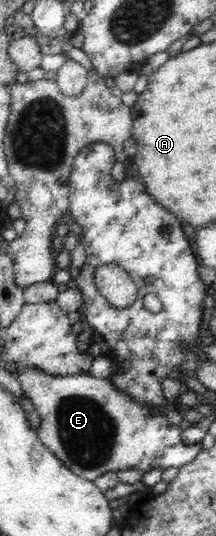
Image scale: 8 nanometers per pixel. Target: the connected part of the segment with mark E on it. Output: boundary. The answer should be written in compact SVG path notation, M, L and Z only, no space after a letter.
M28 369L28 371L16 371L16 378L19 380L19 384L22 386L22 389L25 391L25 394L34 403L35 409L36 411L38 411L38 414L41 417L40 427L36 431L38 433L38 438L42 441L42 444L44 444L45 447L48 448L49 451L52 452L54 455L57 455L57 458L62 461L62 464L68 467L75 475L81 476L83 479L88 479L90 482L94 482L94 479L96 479L96 477L100 477L100 475L104 475L104 473L117 473L118 471L125 471L126 469L138 469L139 471L142 471L144 473L148 471L154 471L154 469L158 469L158 467L164 470L172 467L179 468L181 470L182 467L188 466L190 463L192 463L194 461L194 458L196 458L198 453L200 453L200 445L186 445L186 443L182 443L182 439L180 439L181 425L179 425L179 427L174 427L174 425L168 425L168 421L166 421L167 417L164 417L164 415L160 415L160 413L154 413L152 409L146 409L146 407L142 407L142 404L148 403L140 403L140 401L137 401L134 396L129 395L129 392L126 392L125 390L120 390L120 388L116 386L116 382L114 382L114 380L112 379L92 377L91 375L88 375L87 372L83 373L82 375L65 375L65 377L51 377L51 375L43 375L43 373L39 373L39 371L33 371L33 369Z

